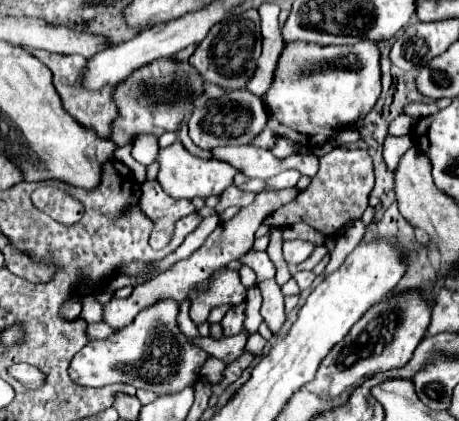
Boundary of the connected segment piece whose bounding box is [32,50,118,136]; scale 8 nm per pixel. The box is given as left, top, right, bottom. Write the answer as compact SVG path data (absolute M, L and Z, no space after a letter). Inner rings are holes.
M32 50L32 54L36 58L40 58L54 74L54 86L62 98L64 108L86 128L96 130L100 136L108 136L110 134L110 122L116 118L118 110L112 102L112 86L104 86L100 92L88 92L80 86L80 76L82 76L82 68L86 64L86 58L74 54L74 56L64 56L64 54L50 54L48 50Z

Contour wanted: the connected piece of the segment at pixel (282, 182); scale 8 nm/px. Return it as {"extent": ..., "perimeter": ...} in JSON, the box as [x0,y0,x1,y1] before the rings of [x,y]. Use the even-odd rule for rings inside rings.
{"extent":[270,170,300,190],"perimeter":[[[284,170],[282,174],[278,174],[278,176],[274,176],[274,178],[270,180],[270,190],[280,190],[280,188],[292,188],[292,186],[296,186],[298,178],[300,178],[298,170]]]}

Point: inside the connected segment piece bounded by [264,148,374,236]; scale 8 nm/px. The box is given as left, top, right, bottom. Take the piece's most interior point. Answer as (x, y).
(338, 194)

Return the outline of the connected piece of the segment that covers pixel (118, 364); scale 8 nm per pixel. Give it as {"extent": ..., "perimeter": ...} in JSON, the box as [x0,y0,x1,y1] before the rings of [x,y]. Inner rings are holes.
{"extent":[68,300,208,394],"perimeter":[[[162,300],[146,310],[142,310],[136,320],[126,328],[118,330],[106,340],[94,340],[86,344],[68,368],[70,378],[84,386],[106,386],[116,382],[128,382],[136,388],[148,388],[158,394],[176,394],[186,386],[194,384],[194,370],[208,360],[208,354],[198,346],[190,344],[188,338],[178,330],[176,324],[178,302]]]}

